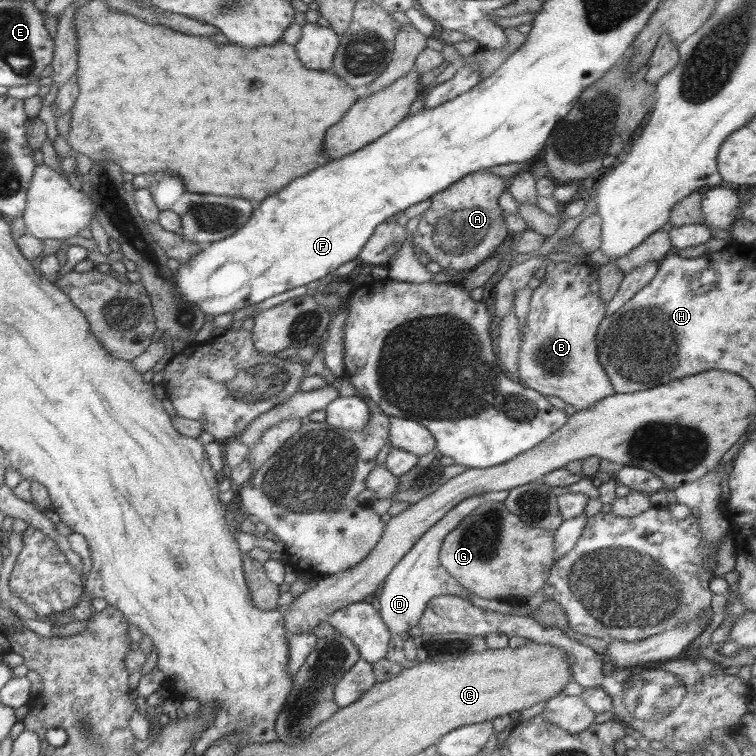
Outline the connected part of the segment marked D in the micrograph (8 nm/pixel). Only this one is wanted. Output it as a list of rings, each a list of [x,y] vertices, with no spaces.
[[[505,490],[486,493],[482,492],[477,496],[474,495],[469,499],[464,500],[454,509],[449,510],[449,512],[447,512],[435,525],[429,527],[429,530],[426,530],[421,534],[414,546],[403,555],[403,558],[401,558],[401,560],[393,566],[393,569],[389,574],[387,574],[385,581],[380,586],[381,593],[377,596],[377,600],[379,600],[379,616],[381,617],[383,624],[385,624],[386,629],[390,632],[390,639],[385,657],[392,663],[405,664],[405,669],[409,668],[409,666],[407,666],[407,660],[403,657],[403,641],[409,636],[409,628],[411,628],[411,626],[416,626],[419,622],[422,612],[425,610],[427,601],[430,598],[433,598],[433,596],[443,594],[451,594],[459,597],[465,596],[465,600],[481,610],[492,610],[499,614],[522,613],[520,608],[516,605],[511,605],[506,603],[506,601],[500,601],[499,599],[487,600],[478,597],[471,591],[467,591],[445,572],[438,559],[440,544],[442,543],[444,536],[459,525],[459,522],[462,522],[465,516],[468,516],[471,511],[481,504],[481,502],[503,502],[508,495],[508,491]]]

